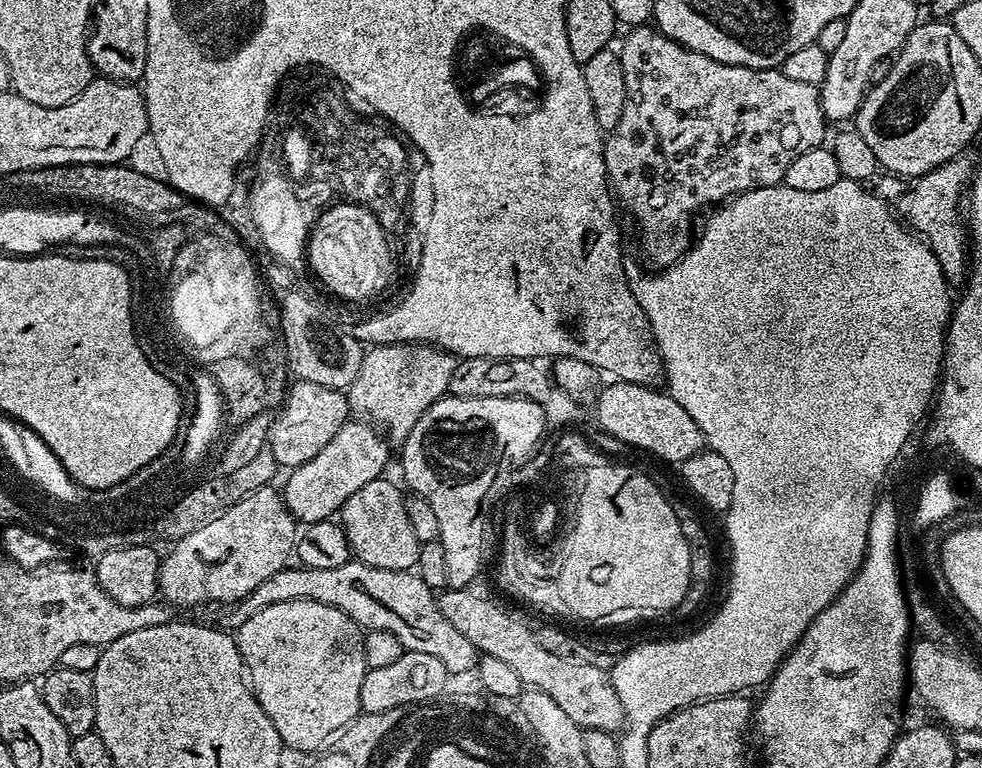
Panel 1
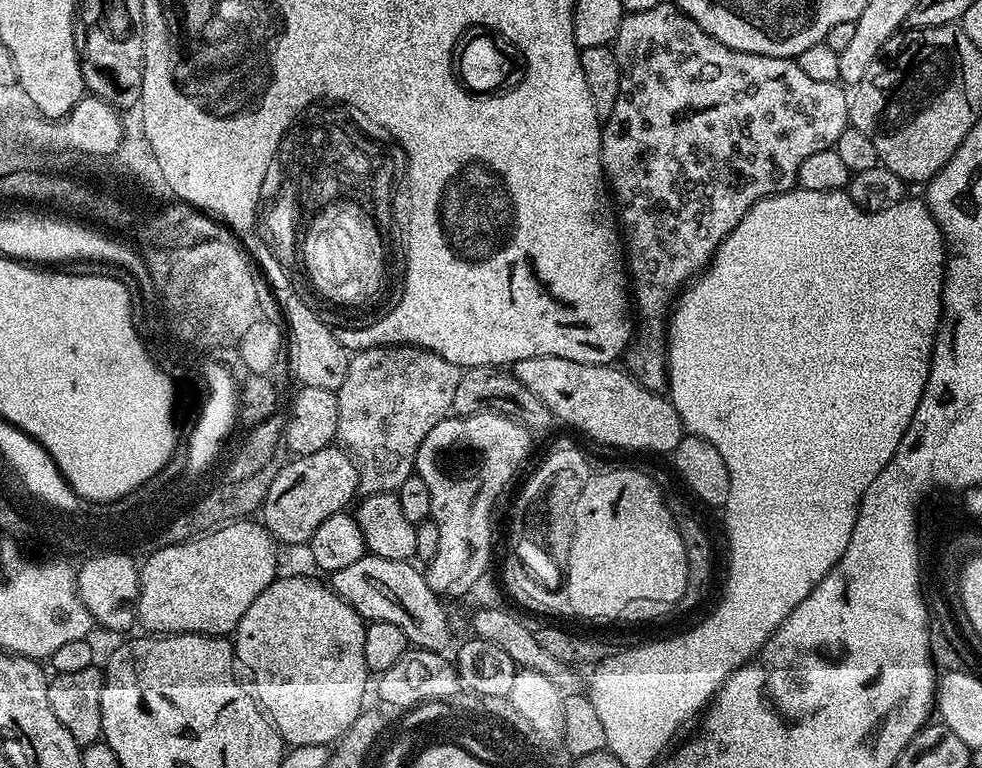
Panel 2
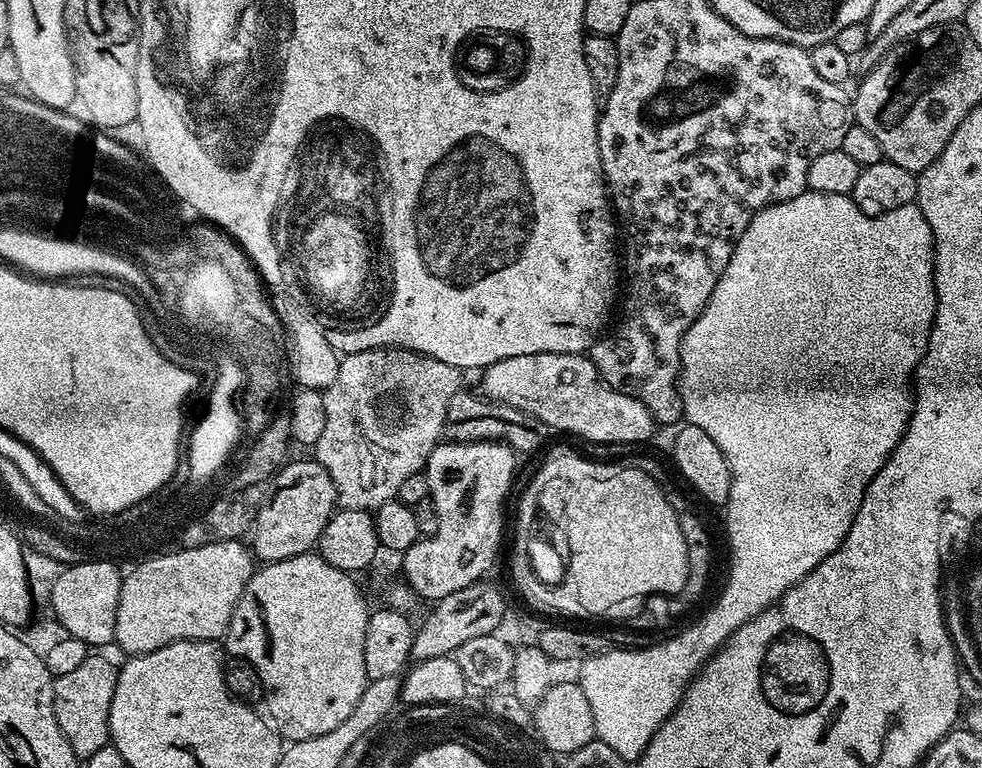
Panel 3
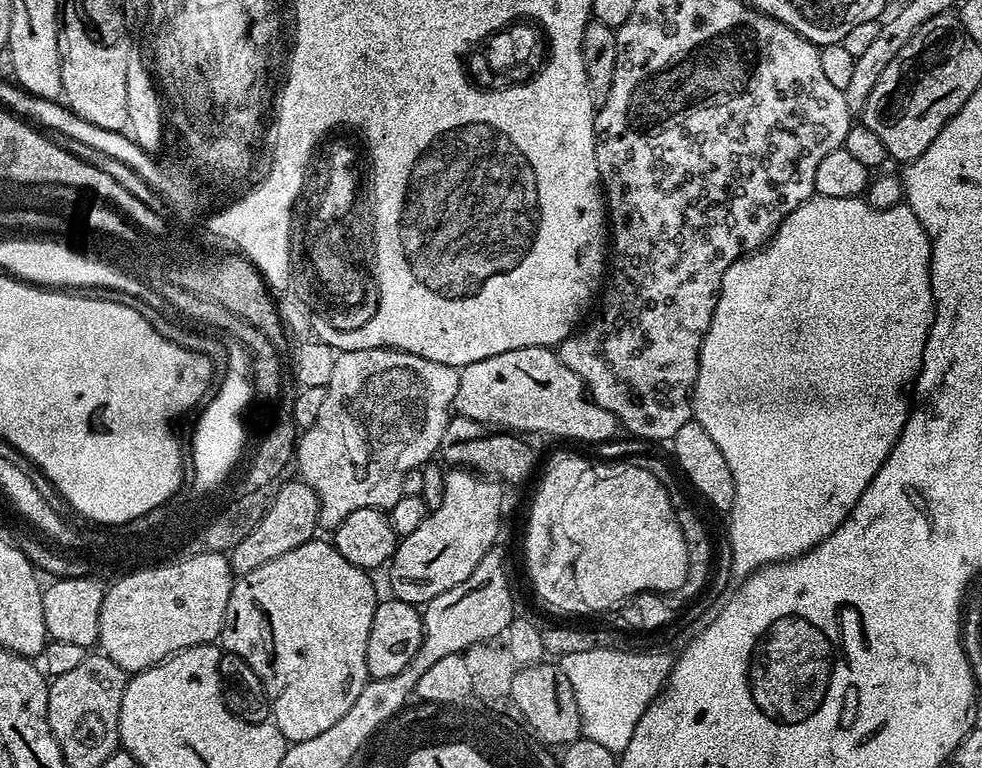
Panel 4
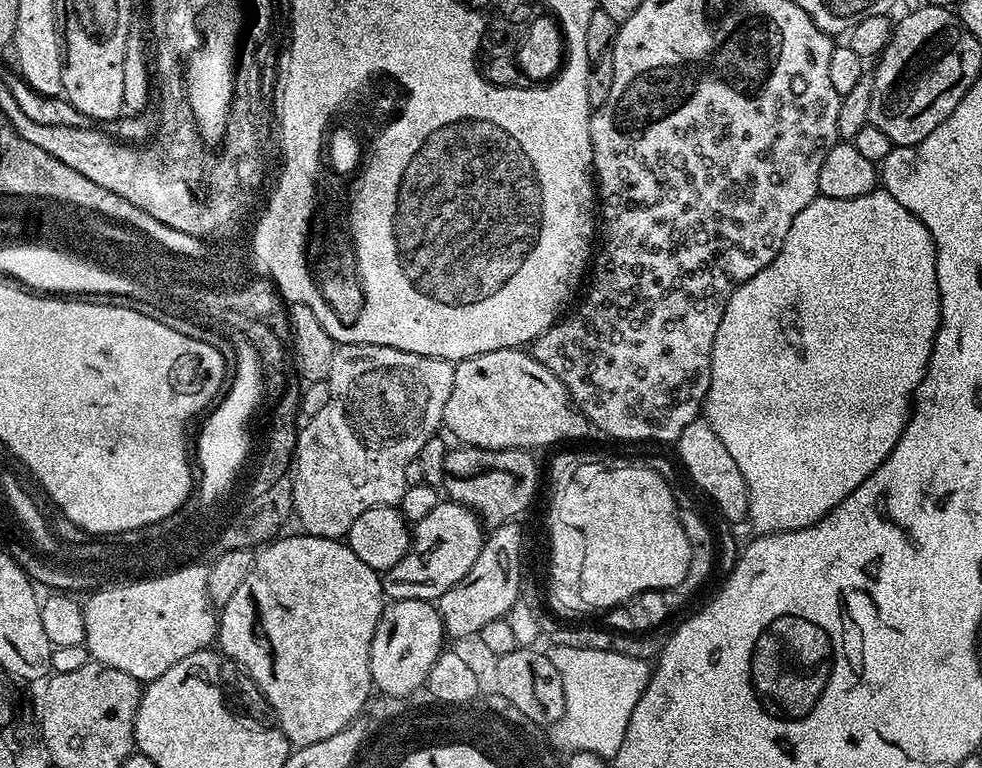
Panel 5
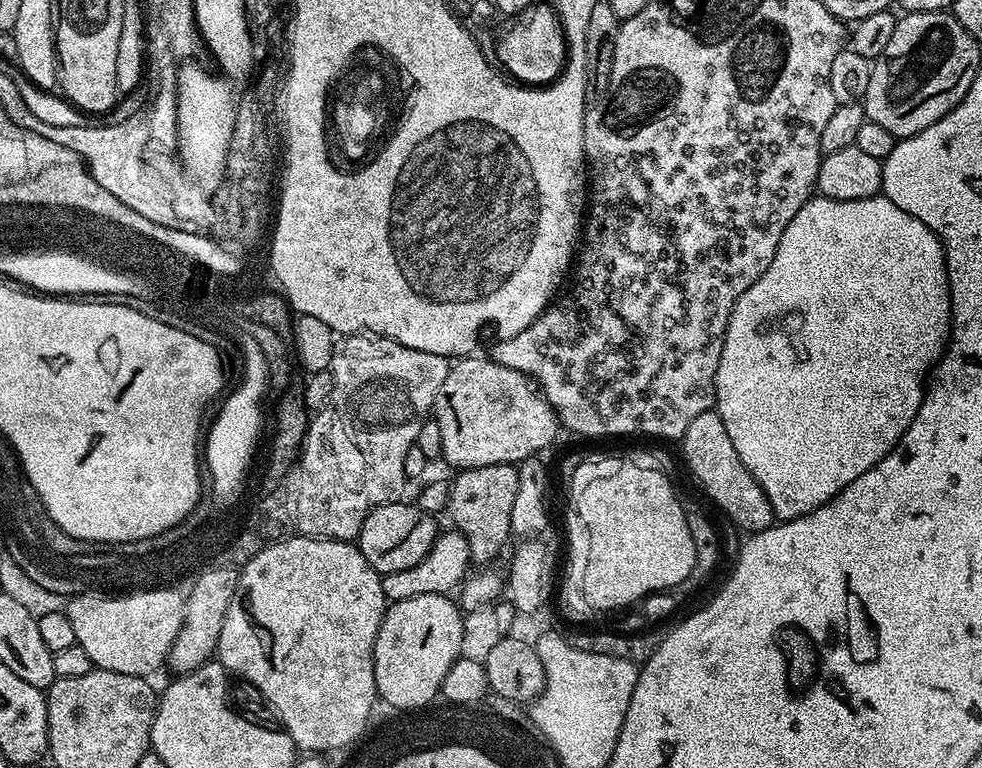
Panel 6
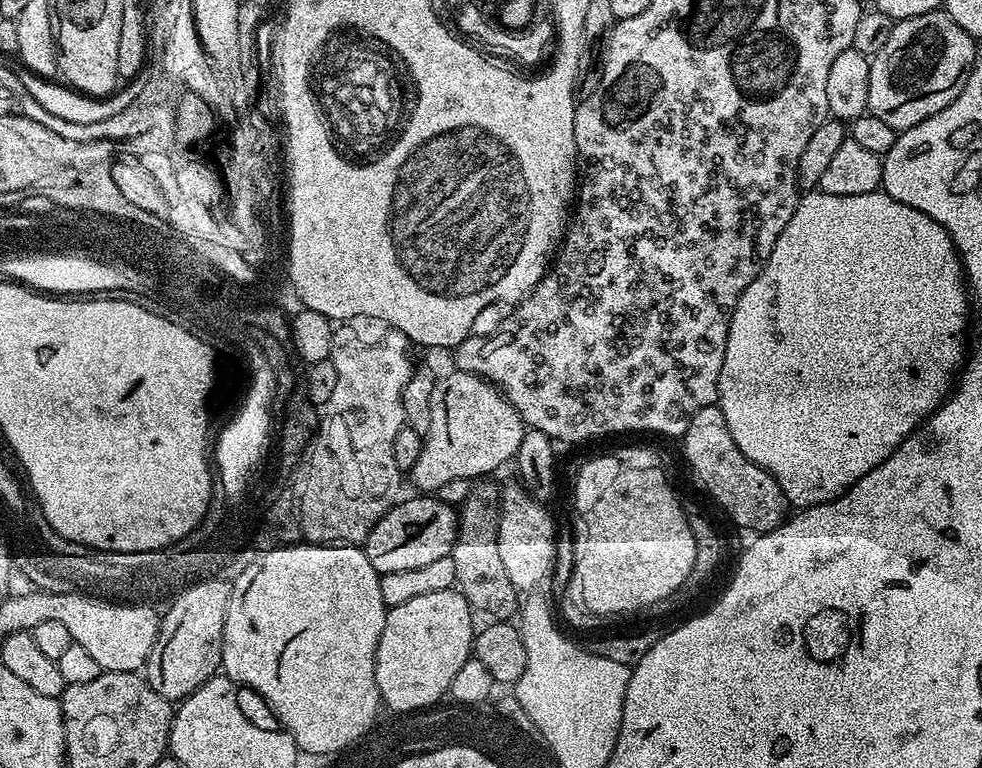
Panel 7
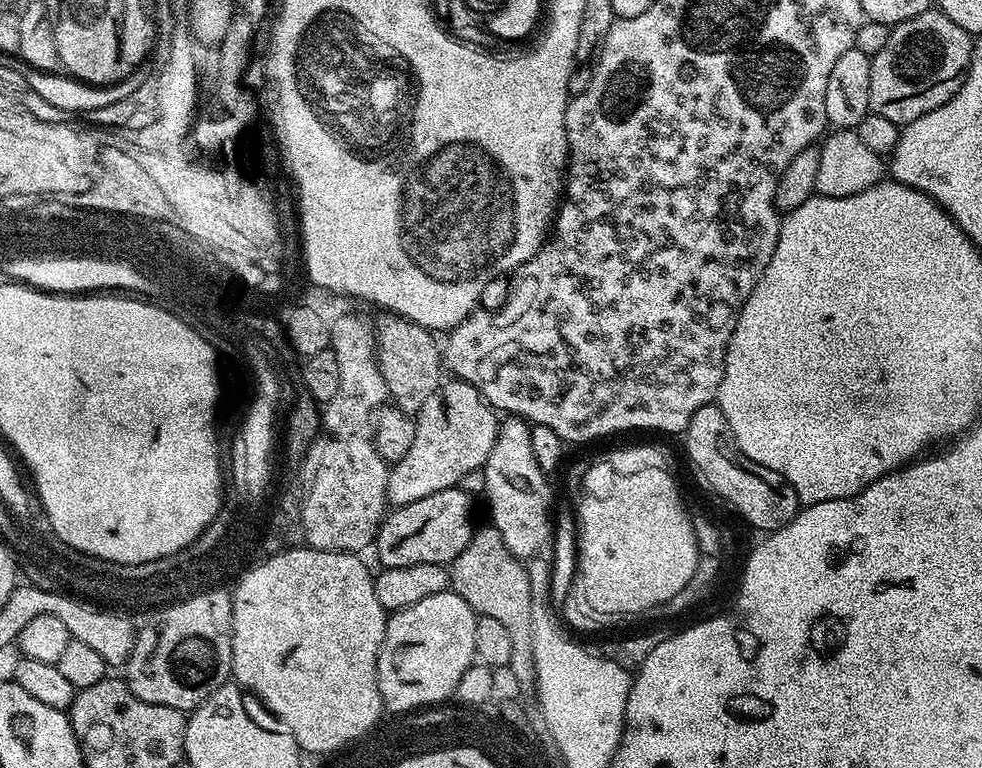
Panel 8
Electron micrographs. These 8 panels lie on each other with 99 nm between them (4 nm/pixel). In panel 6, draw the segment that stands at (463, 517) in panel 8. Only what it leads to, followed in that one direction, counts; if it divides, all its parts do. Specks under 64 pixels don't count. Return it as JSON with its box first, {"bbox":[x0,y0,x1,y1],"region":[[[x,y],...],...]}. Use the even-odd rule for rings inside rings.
{"bbox":[358,502,437,574],"region":[[[397,502],[378,506],[362,522],[358,547],[360,553],[366,558],[366,562],[370,562],[370,566],[375,572],[381,574],[397,572],[422,562],[422,558],[426,558],[430,546],[436,540],[437,517],[433,513],[422,511],[415,503],[404,503]]]}

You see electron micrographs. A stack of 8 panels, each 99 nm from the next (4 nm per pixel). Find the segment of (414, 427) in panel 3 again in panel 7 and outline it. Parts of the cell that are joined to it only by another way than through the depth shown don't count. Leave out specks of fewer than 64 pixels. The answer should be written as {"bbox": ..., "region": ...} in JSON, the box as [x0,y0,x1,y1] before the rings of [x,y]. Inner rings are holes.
{"bbox":[294,316,414,546],"region":[[[355,316],[333,327],[330,359],[334,362],[334,370],[338,370],[338,383],[334,385],[334,394],[330,394],[330,402],[322,406],[316,432],[305,446],[294,471],[294,508],[300,517],[303,539],[307,543],[325,546],[363,545],[373,525],[397,503],[401,495],[402,473],[398,462],[394,462],[394,438],[398,438],[398,430],[406,427],[403,392],[414,373],[408,348],[410,341],[402,334],[402,330],[390,326],[390,322],[382,322],[382,318]]]}

